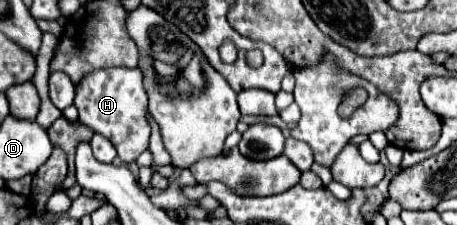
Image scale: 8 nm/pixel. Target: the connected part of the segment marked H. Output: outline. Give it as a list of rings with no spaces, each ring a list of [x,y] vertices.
[[[101,68],[85,74],[75,84],[75,102],[79,110],[79,122],[99,132],[117,148],[117,156],[123,162],[133,162],[149,148],[149,122],[147,122],[147,94],[141,84],[139,68]]]

